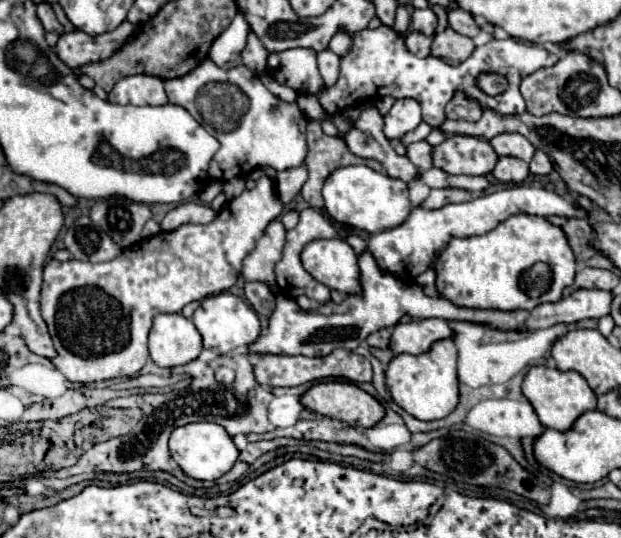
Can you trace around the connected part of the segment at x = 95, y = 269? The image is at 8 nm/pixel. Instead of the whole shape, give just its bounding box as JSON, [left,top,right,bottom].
[42,176,282,384]

